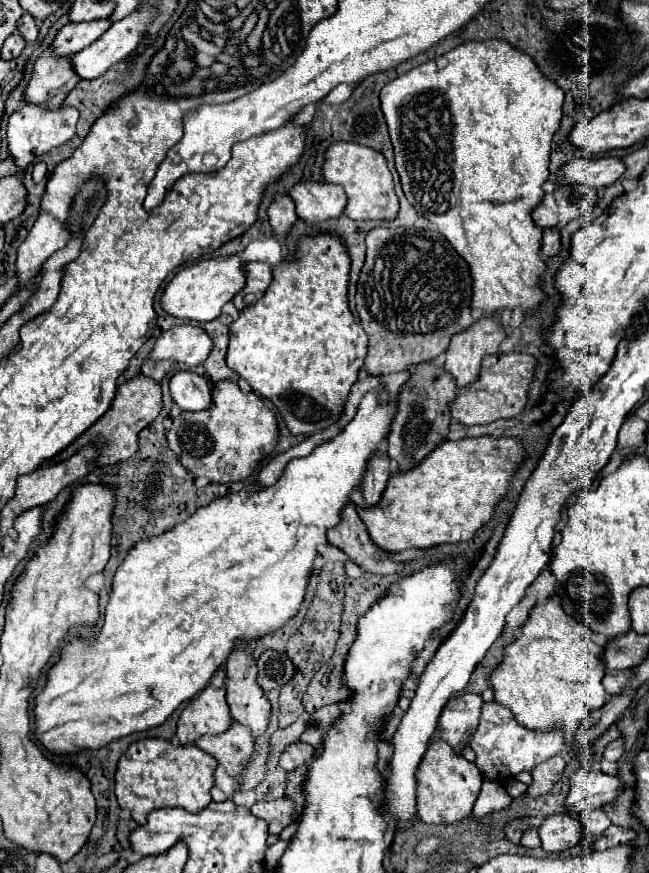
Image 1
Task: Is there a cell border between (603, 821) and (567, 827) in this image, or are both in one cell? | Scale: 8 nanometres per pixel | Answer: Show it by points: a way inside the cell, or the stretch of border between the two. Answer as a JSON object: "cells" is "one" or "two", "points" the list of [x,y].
{"cells":"two","points":[[577,817],[581,821],[581,824],[583,825],[585,837]]}

